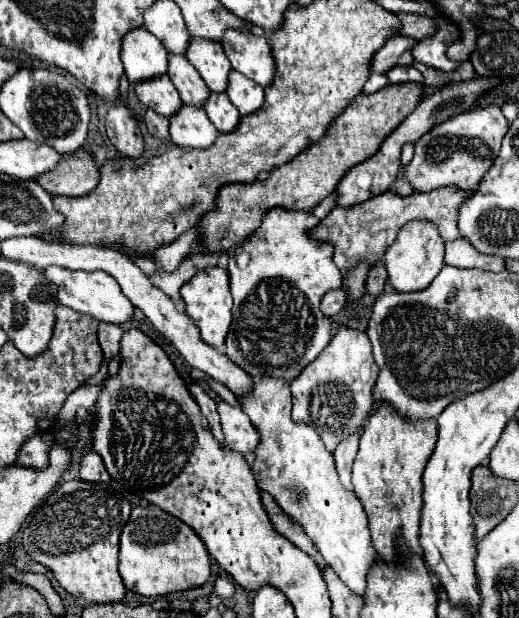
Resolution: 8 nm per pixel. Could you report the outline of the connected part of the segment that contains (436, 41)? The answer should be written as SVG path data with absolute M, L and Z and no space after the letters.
M434 17L434 25L438 25L438 33L434 33L434 37L420 39L418 45L414 45L412 49L412 57L414 61L420 61L428 67L440 71L454 71L458 63L446 57L446 47L458 37L458 27L444 17Z

